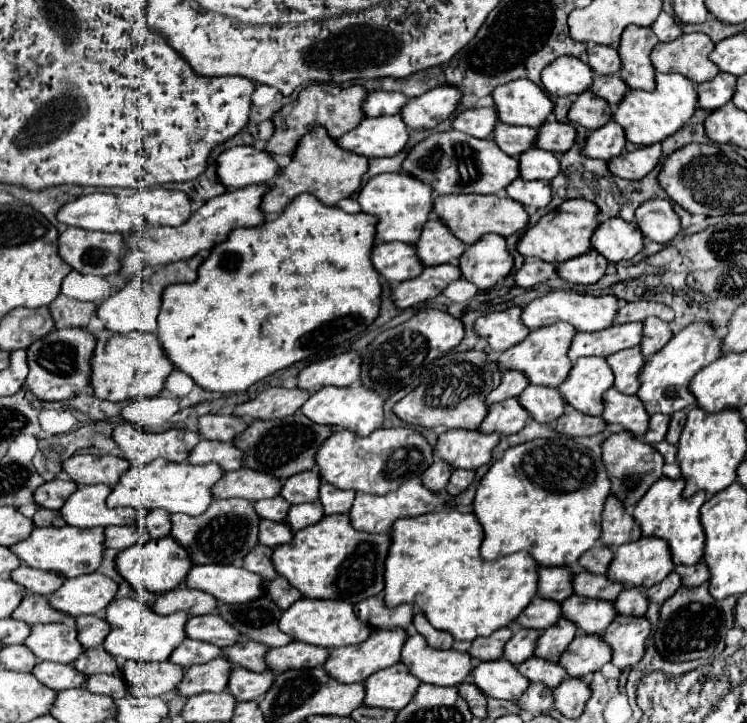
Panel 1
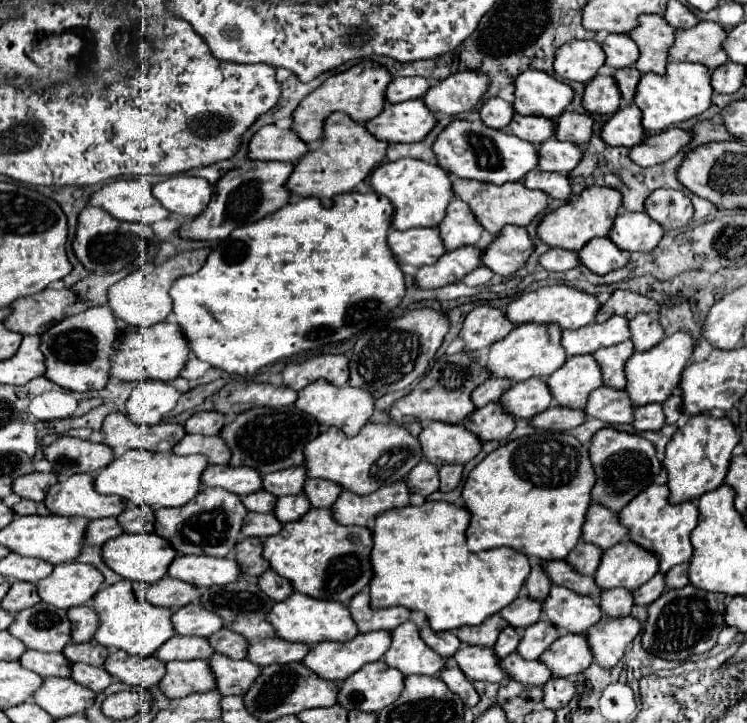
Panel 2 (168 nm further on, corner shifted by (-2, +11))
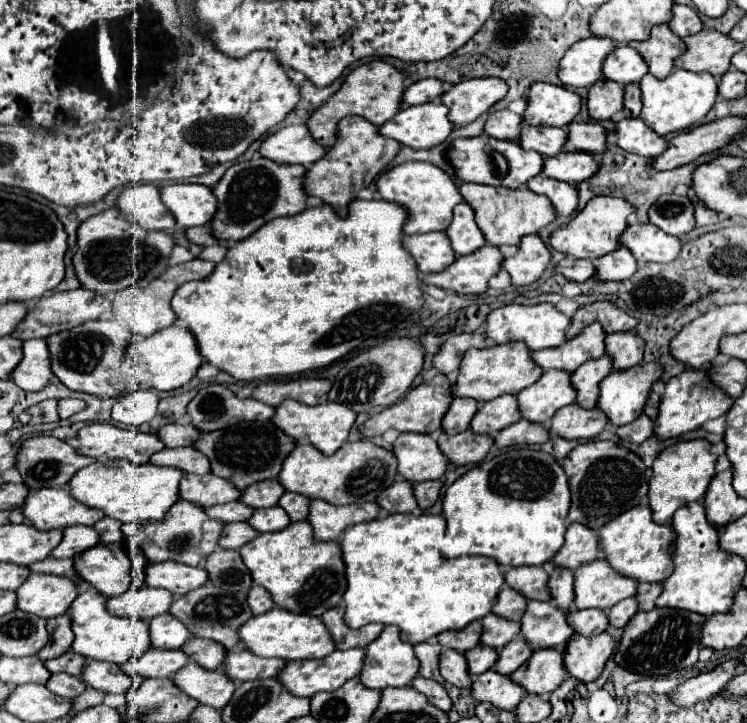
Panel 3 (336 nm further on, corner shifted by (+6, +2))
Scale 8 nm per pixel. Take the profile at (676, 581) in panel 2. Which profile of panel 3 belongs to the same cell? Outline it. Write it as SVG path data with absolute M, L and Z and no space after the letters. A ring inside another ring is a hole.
M661 583L639 585L639 587L637 587L639 609L641 609L641 611L651 611L651 609L655 609L655 601L657 601L659 595L661 595Z

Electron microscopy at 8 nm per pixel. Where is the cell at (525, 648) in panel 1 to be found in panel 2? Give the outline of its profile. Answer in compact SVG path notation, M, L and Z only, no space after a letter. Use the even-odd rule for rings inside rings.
M507 626L505 630L501 630L501 634L499 634L499 638L497 638L497 644L493 646L495 656L497 656L497 658L505 658L507 654L511 654L511 652L517 648L519 640L521 640L521 632Z

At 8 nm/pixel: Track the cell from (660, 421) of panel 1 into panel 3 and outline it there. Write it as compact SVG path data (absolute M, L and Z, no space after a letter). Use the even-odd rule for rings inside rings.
M645 413L641 417L637 417L633 423L621 425L617 427L617 435L623 441L631 441L631 443L643 443L645 439L649 439L653 435L653 421L649 417L645 417Z

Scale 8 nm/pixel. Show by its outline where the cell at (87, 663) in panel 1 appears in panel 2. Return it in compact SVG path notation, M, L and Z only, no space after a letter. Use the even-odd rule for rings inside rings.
M85 642L85 644L67 644L63 654L71 662L85 662L91 666L103 666L105 656L109 652L105 646L101 646L97 642Z

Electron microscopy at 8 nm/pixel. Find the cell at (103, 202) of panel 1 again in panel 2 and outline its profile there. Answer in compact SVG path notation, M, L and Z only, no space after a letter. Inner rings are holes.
M143 178L115 180L103 186L91 196L89 206L99 206L103 210L109 210L111 216L117 220L143 222L143 224L165 220L171 214L163 208L163 204L157 198L153 198L151 184Z

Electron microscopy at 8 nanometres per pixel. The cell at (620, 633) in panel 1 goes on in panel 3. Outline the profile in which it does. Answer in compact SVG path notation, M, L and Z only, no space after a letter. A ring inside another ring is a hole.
M605 631L595 637L573 635L565 649L565 669L571 677L589 683L595 681L615 649L615 639Z

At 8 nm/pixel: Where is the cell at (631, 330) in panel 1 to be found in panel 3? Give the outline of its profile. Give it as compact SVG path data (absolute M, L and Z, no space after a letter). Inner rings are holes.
M593 323L585 327L577 337L565 341L559 347L553 349L541 349L537 353L531 353L533 361L547 369L565 369L575 371L579 365L583 365L589 359L597 359L605 353L605 331L599 323Z

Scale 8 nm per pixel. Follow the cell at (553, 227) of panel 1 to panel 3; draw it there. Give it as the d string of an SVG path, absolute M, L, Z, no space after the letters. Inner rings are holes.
M595 197L567 225L563 225L551 233L549 245L555 251L561 251L575 259L597 259L597 257L601 257L609 251L615 251L619 247L617 237L627 227L627 217L633 211L635 211L633 205L629 205L627 201L621 201L615 197Z

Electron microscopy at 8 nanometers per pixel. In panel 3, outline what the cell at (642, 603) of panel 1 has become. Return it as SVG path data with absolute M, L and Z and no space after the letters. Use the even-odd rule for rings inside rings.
M577 609L569 615L569 621L575 627L575 631L585 637L599 635L609 627L607 611L603 611L603 609L583 609L583 611Z

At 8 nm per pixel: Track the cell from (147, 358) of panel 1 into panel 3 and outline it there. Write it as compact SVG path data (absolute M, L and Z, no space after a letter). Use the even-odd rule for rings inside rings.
M171 325L163 331L153 333L151 337L145 337L141 341L131 341L123 357L121 371L123 375L133 377L139 385L143 383L143 387L153 387L157 391L171 391L189 383L191 377L197 373L201 361L203 359L197 351L197 343L191 337L191 333L185 327Z

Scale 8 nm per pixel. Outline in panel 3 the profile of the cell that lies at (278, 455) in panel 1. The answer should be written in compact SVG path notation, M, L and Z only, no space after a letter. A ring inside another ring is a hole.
M271 421L267 423L239 423L233 427L225 427L213 433L205 433L197 439L195 449L199 449L203 455L211 461L211 473L217 477L223 477L237 485L239 489L247 489L249 485L265 479L275 479L281 471L281 465L285 457L293 451L295 443L293 437L287 433L281 433L277 425Z

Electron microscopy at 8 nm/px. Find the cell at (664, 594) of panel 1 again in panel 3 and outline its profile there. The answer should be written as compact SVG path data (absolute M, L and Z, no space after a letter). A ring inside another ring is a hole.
M629 597L619 601L615 607L609 609L609 623L613 627L625 627L629 623L629 619L639 611L639 603L637 597Z

